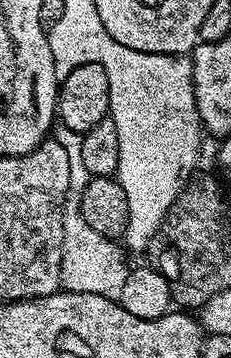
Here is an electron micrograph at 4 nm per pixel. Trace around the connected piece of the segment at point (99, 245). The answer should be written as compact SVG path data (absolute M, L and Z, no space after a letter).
M68 195L63 204L63 253L61 254L61 285L68 292L101 294L118 301L129 271L128 253L116 241L105 238L85 222L79 212L79 196Z

